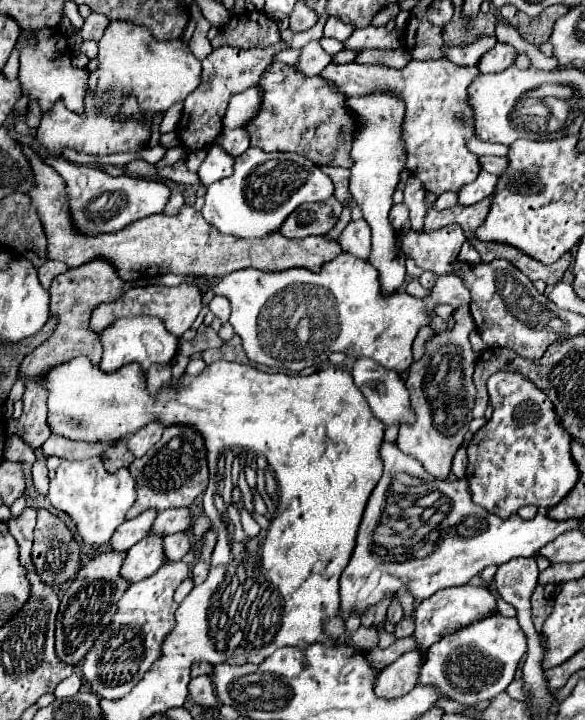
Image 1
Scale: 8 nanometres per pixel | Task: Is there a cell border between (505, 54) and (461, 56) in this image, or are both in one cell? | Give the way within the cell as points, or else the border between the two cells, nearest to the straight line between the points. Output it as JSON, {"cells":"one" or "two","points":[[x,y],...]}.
{"cells":"two","points":[[478,67],[479,61],[482,59],[482,56],[485,56],[486,52],[489,52],[492,48],[494,48],[497,42]]}

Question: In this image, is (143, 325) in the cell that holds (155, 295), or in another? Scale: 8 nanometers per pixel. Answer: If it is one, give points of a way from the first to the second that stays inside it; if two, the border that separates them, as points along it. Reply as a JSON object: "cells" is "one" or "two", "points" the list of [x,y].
{"cells":"two","points":[[100,336],[116,320],[138,316],[153,316],[162,320],[166,330],[177,336],[177,339]]}

